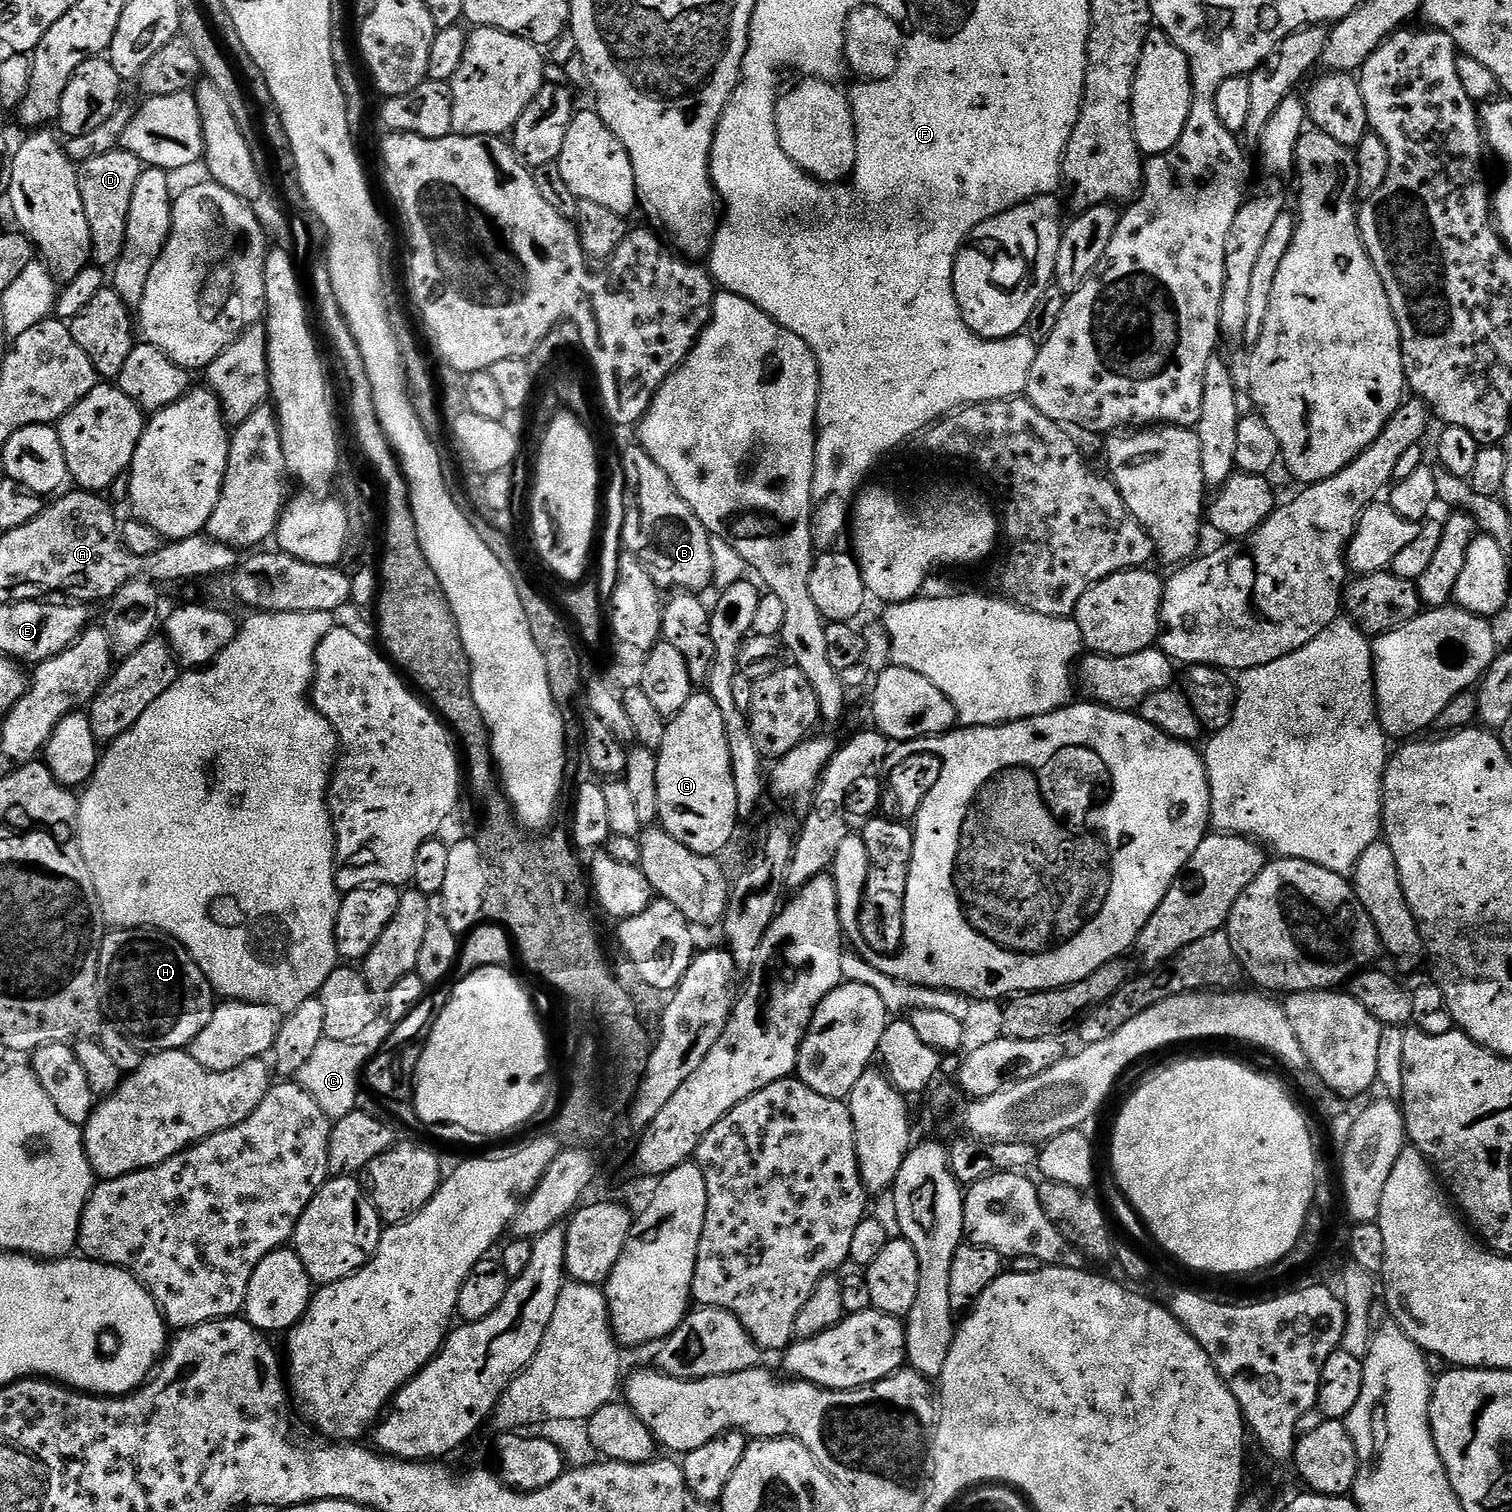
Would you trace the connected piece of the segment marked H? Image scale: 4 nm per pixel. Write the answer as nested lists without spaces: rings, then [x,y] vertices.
[[[118,928],[105,935],[98,958],[98,998],[103,1019],[142,1054],[184,1050],[210,1023],[218,997],[206,974],[177,940],[147,928]]]

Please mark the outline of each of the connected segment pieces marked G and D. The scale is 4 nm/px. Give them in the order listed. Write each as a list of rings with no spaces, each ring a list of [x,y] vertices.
[[[697,691],[682,706],[676,716],[668,720],[668,729],[662,738],[662,746],[656,752],[658,762],[658,820],[665,832],[669,832],[682,846],[690,846],[700,856],[721,855],[720,851],[732,840],[738,823],[738,794],[734,794],[734,774],[730,770],[730,746],[726,742],[726,722],[722,722],[722,710],[707,691]]]
[[[123,150],[98,154],[98,158],[90,158],[79,165],[76,173],[78,190],[82,194],[82,206],[86,206],[86,222],[90,222],[92,239],[90,260],[101,270],[115,265],[122,254],[128,229],[130,198],[134,198],[134,186],[138,186],[141,171],[139,158]]]

